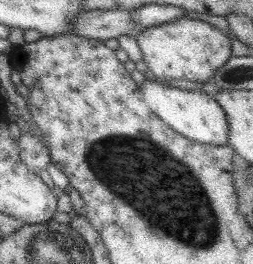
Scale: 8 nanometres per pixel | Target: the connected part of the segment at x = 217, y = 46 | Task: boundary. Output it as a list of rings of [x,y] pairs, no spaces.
[[[186,18],[162,22],[140,30],[135,35],[143,61],[157,78],[182,78],[192,82],[210,83],[218,68],[224,67],[232,57],[232,42],[224,31],[208,22]]]

